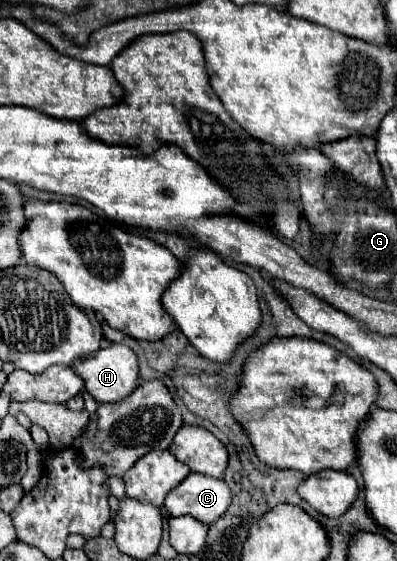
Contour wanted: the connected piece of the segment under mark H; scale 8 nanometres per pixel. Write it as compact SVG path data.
M110 344L108 348L100 348L98 352L94 352L92 356L88 358L82 358L78 362L74 362L74 372L86 382L86 390L96 398L96 402L120 402L122 398L130 396L136 386L138 386L138 358L136 354L126 346L126 344Z

